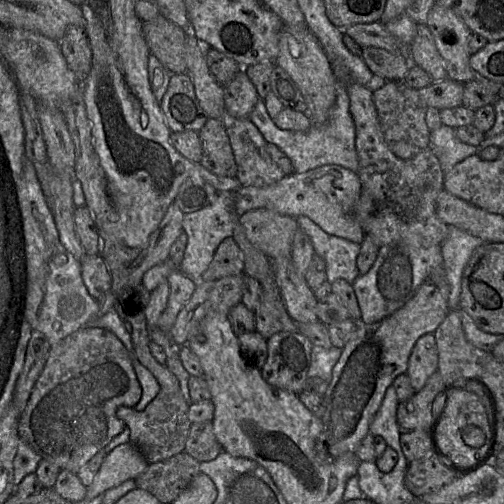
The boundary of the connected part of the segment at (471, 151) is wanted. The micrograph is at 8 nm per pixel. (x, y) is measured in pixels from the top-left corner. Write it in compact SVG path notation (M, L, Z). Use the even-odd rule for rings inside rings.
M442 125L431 132L430 149L439 160L444 175L456 164L472 155L479 154L479 146L463 143L456 135L455 128Z

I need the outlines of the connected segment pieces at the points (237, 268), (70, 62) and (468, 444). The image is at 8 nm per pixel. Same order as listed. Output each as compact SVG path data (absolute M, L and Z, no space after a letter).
M232 237L225 238L217 247L213 258L202 276L203 281L216 281L244 273L241 250Z
M69 26L59 43L68 67L79 81L85 80L92 66L92 51L84 29Z
M453 390L436 429L436 441L444 455L458 466L476 463L487 451L490 431L490 416L480 397L472 391Z

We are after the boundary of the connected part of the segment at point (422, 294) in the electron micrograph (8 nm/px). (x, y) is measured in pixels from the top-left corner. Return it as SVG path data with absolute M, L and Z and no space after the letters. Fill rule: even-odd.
M443 268L443 277L431 276L430 278L425 280L418 287L415 294L401 308L396 310L391 315L375 323L358 324L358 327L355 330L354 334L349 339L349 341L345 344L345 346L342 348L341 355L332 369L332 376L331 376L331 380L328 383L328 388L326 390L326 393L323 395L323 414L320 418L322 422L322 431L315 444L316 452L321 460L332 461L344 453L347 453L347 452L355 453L355 450L358 444L360 443L360 441L368 434L370 423L381 405L386 389L390 385L392 385L394 379L397 376L399 376L400 374L406 373L408 368L409 356L411 354L411 351L416 341L426 333L434 333L434 331L438 328L438 326L446 318L447 314L450 312L450 308L448 305L448 298L449 298L449 286L447 282L444 280L444 268Z

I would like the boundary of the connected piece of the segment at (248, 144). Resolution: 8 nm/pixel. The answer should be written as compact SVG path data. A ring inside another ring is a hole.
M225 111L220 120L233 150L237 165L236 179L243 187L269 186L286 176L267 153L267 141L250 117L235 118Z

